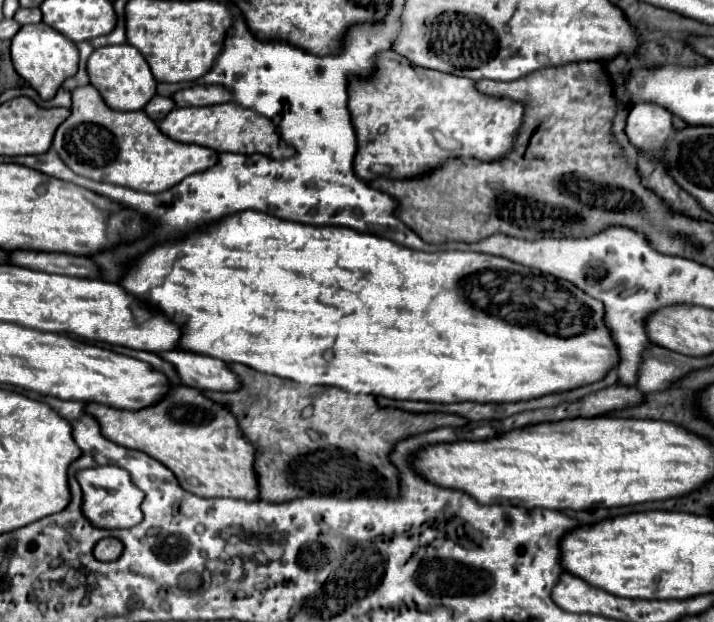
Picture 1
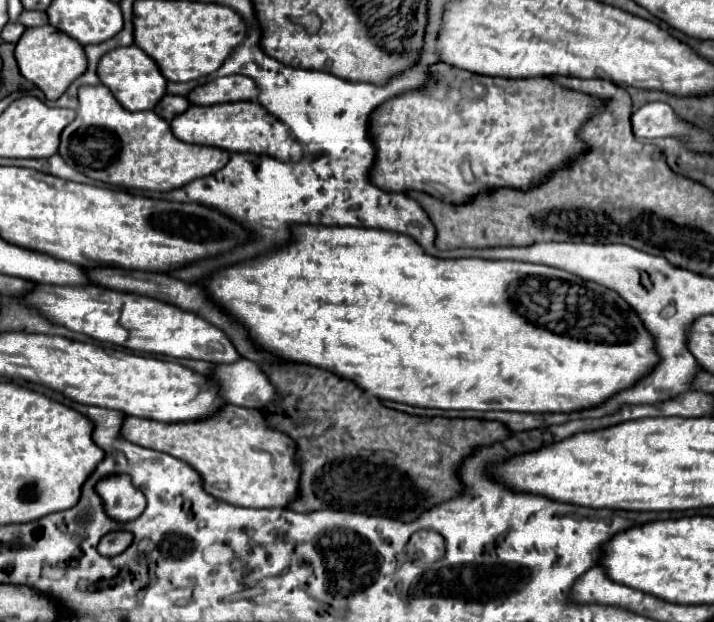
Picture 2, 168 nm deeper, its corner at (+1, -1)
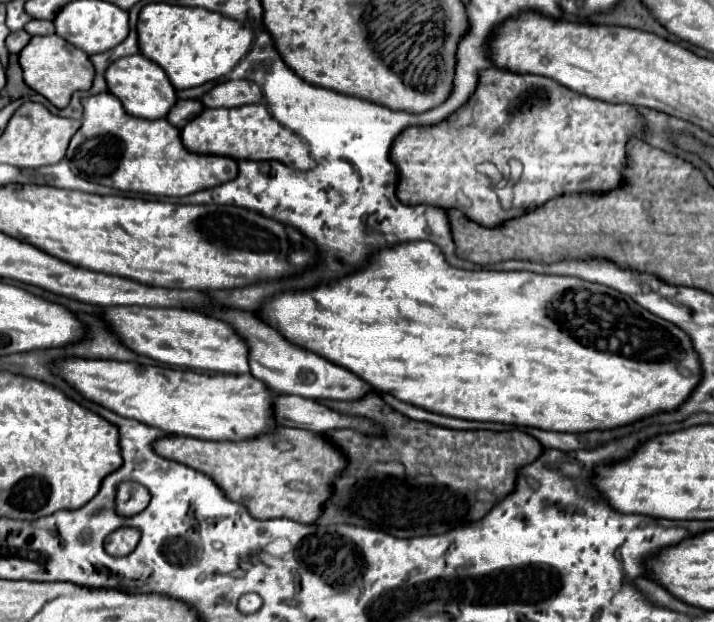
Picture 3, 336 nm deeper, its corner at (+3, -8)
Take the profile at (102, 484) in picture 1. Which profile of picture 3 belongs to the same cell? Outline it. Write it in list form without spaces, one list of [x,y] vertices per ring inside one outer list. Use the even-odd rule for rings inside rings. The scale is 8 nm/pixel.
[[[124,482],[118,486],[116,494],[116,512],[132,516],[142,512],[150,502],[150,492],[138,482]]]

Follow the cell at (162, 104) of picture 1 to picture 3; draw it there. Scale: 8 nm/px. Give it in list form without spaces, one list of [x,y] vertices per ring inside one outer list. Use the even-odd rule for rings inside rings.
[[[178,100],[174,104],[174,108],[168,114],[170,124],[174,124],[176,128],[184,128],[192,118],[196,118],[200,112],[204,110],[200,100]]]

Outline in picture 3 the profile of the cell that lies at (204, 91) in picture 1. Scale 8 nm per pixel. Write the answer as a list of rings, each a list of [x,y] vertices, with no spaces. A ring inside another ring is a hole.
[[[228,80],[216,84],[208,94],[202,96],[206,108],[234,108],[244,104],[262,102],[262,90],[250,80]]]

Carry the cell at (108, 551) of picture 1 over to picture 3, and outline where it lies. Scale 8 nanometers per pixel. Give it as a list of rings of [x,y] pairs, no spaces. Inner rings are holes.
[[[124,526],[106,538],[104,548],[110,556],[126,556],[138,546],[138,542],[140,542],[140,530]]]

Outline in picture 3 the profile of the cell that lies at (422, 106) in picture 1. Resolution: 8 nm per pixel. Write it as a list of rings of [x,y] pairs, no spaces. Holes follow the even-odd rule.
[[[492,66],[480,72],[480,84],[466,106],[436,126],[406,128],[396,138],[396,146],[392,144],[390,158],[400,170],[398,198],[402,204],[430,204],[444,210],[456,208],[462,210],[470,220],[488,228],[496,228],[506,220],[534,212],[538,206],[562,194],[600,194],[618,188],[618,184],[622,184],[622,170],[628,166],[626,144],[630,142],[630,136],[640,138],[644,128],[646,120],[634,106],[594,100],[562,86],[552,78],[516,74]],[[510,158],[518,158],[524,166],[524,172],[514,184],[512,208],[506,210],[492,190],[492,178],[482,166],[492,164],[502,174],[502,180],[496,184],[496,188],[502,188],[510,178]]]

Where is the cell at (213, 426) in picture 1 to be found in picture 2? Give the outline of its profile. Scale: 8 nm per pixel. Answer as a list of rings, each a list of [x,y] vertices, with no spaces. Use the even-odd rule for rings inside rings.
[[[224,405],[212,417],[204,417],[196,421],[178,421],[178,423],[160,423],[160,421],[128,415],[124,417],[120,435],[140,447],[164,451],[188,463],[192,469],[200,473],[204,489],[212,497],[232,503],[232,505],[258,507],[258,509],[260,507],[286,507],[288,501],[292,501],[292,493],[296,493],[296,481],[300,477],[300,469],[292,465],[292,441],[288,441],[284,433],[276,433],[274,429],[268,429],[262,413],[256,409]]]

